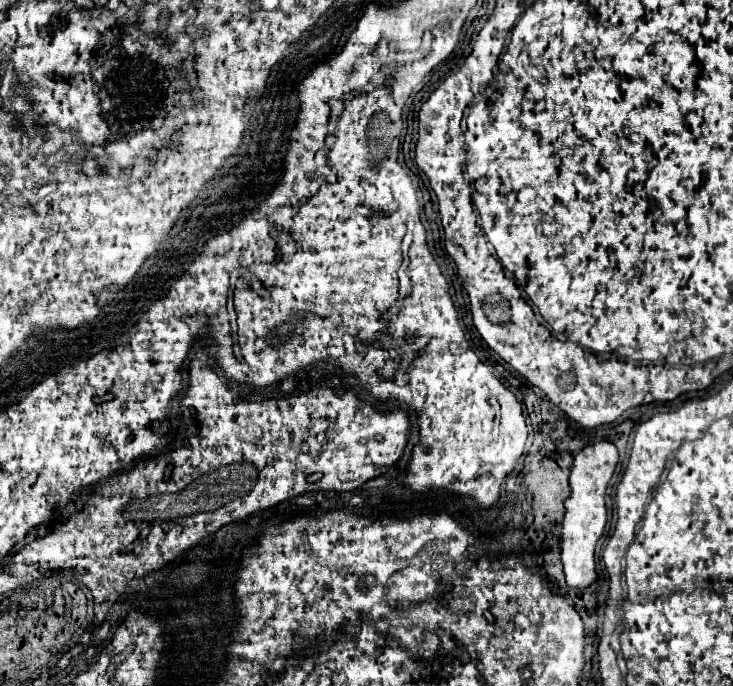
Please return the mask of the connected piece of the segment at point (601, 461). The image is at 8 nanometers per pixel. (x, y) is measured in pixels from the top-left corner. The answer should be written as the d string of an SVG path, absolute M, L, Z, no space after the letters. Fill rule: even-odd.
M612 442L590 444L582 452L578 452L574 458L574 466L570 472L572 494L566 502L566 516L564 516L564 528L562 528L562 564L564 564L568 588L586 590L590 584L598 580L594 548L598 538L604 532L604 524L606 524L604 496L606 496L606 486L614 474L616 462L618 462L618 450Z

